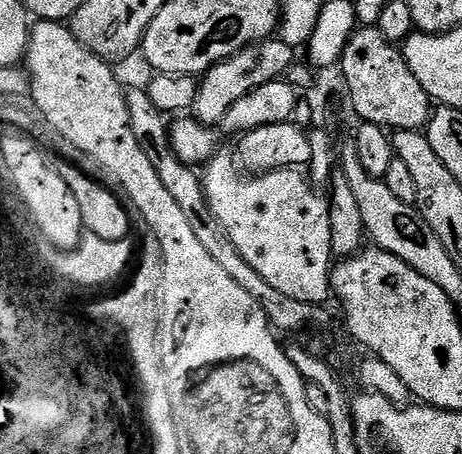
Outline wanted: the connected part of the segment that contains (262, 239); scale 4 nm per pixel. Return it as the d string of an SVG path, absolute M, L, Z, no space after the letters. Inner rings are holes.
M214 151L204 165L201 184L215 218L231 242L235 242L235 250L279 294L324 305L324 300L331 296L331 269L335 264L328 199L297 173L300 171L279 168L275 172L246 174L230 153L229 157L221 151Z

